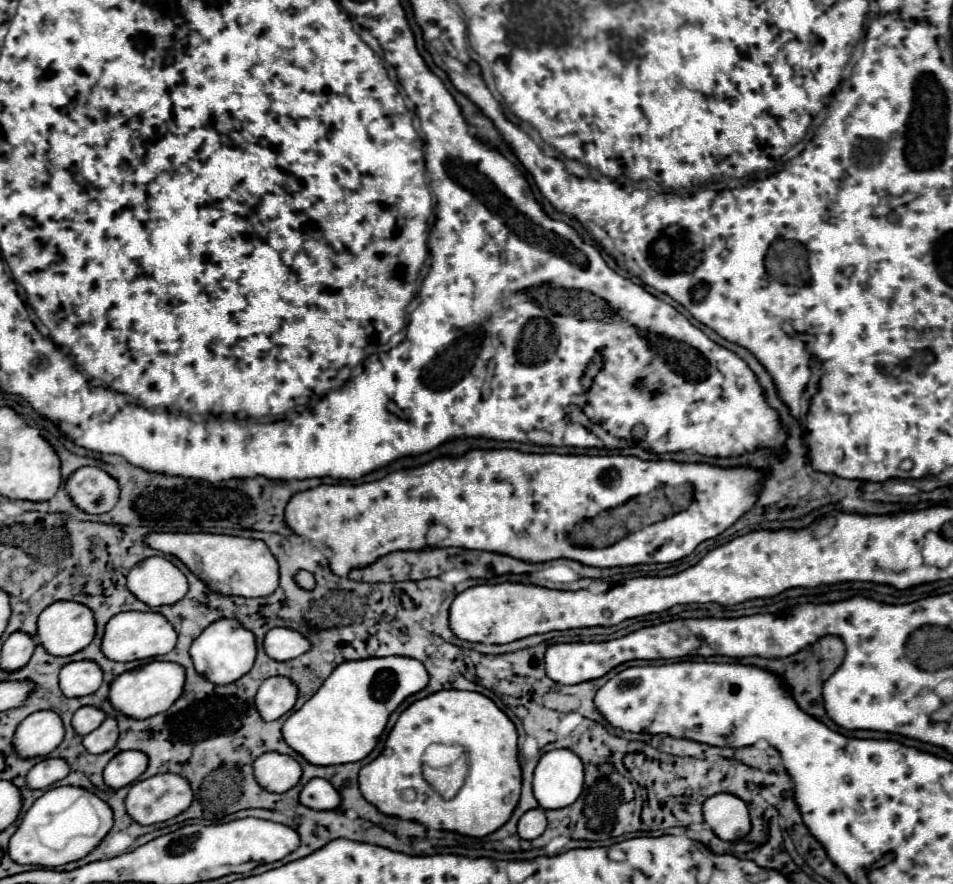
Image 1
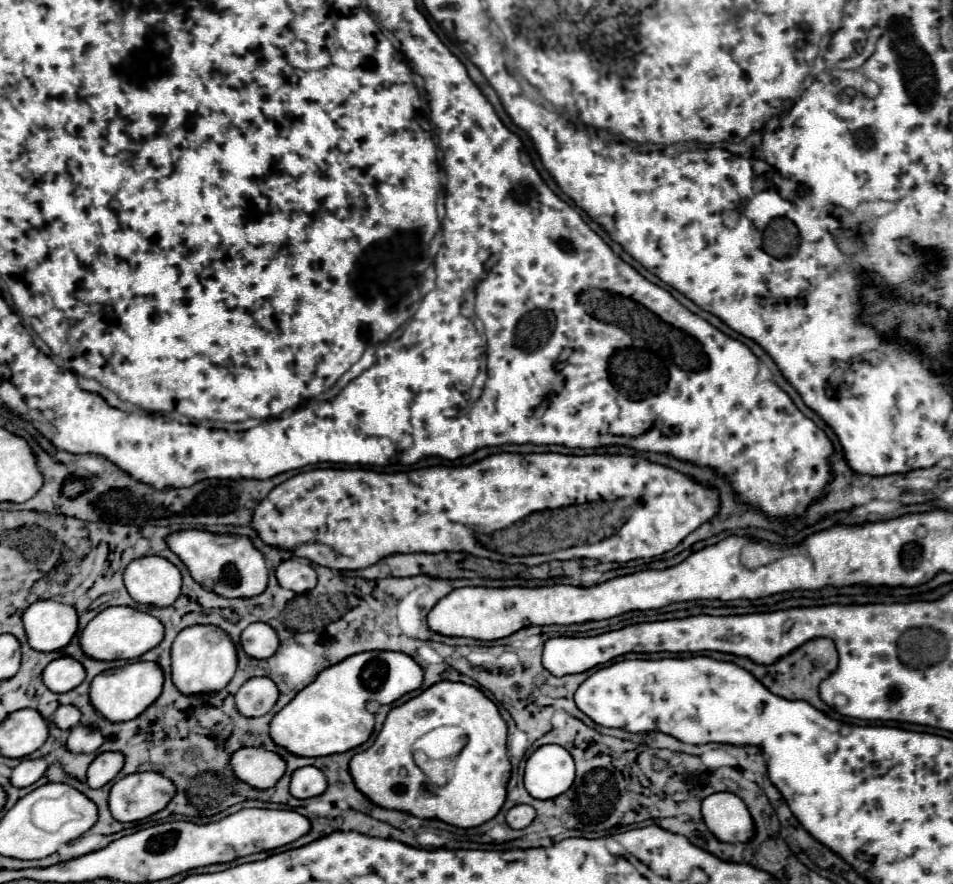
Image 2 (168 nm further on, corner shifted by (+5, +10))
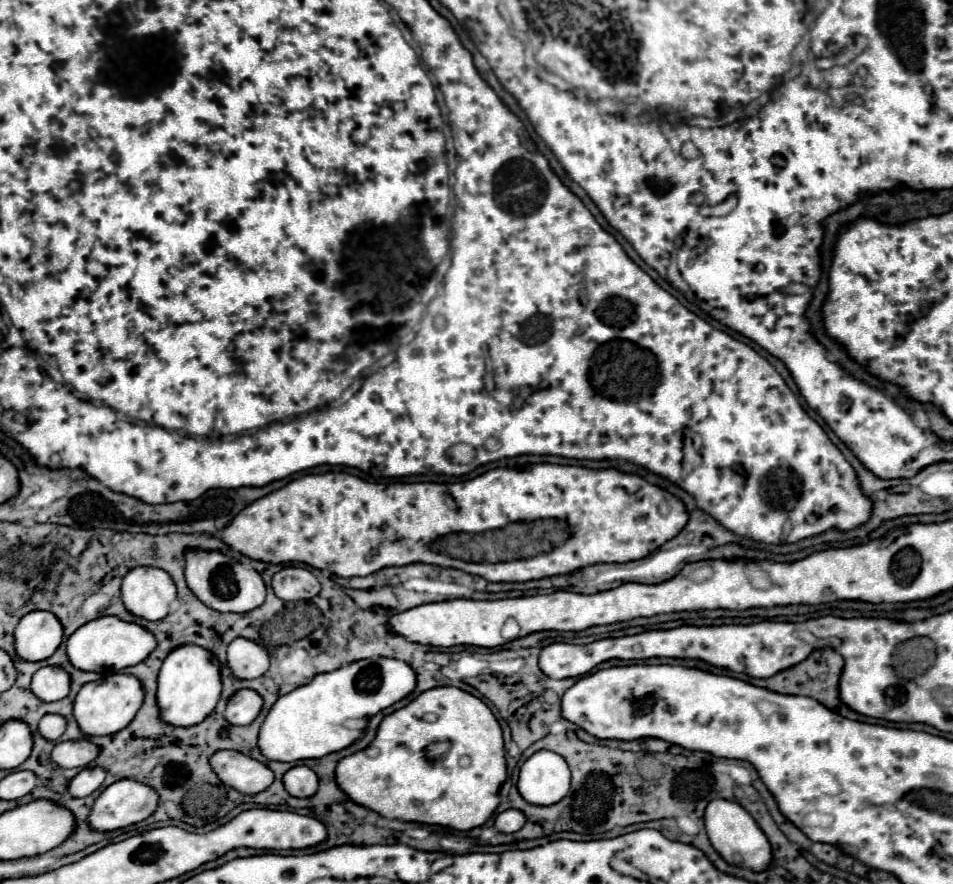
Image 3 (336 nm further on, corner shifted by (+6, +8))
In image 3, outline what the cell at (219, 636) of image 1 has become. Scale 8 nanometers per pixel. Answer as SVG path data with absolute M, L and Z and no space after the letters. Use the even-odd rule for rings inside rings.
M180 645L176 647L164 661L160 675L158 675L158 705L160 705L160 715L166 723L176 725L176 727L190 727L200 723L206 715L212 713L220 699L222 691L222 681L220 681L220 663L208 649L200 649L200 645Z

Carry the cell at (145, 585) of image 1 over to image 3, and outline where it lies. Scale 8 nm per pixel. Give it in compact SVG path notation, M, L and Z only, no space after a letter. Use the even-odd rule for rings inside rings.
M136 567L130 569L122 581L122 601L126 609L142 619L164 619L174 599L176 585L164 569Z

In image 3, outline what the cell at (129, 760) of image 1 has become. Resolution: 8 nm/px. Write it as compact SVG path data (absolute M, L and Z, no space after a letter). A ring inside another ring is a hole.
M86 767L82 769L72 781L70 781L70 787L68 787L68 793L72 797L88 797L92 791L96 791L102 781L106 779L106 773L104 769L100 767Z

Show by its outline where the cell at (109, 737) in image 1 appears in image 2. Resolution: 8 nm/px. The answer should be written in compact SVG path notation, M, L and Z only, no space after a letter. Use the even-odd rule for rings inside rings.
M77 725L75 729L71 729L71 735L67 739L67 751L95 753L101 747L101 743L103 743L103 739L101 739L101 733L97 729Z

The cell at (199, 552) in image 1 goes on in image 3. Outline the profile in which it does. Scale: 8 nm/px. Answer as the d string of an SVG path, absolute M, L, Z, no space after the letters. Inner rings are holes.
M186 549L184 551L186 561L186 583L190 591L208 607L228 613L246 613L256 607L260 607L266 599L266 585L258 571L246 569L236 559L212 549L212 551L198 551L198 549Z

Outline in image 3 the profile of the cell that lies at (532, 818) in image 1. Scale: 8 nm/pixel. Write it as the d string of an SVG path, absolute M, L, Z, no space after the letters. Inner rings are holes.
M506 809L502 813L498 813L496 817L496 829L502 833L516 833L524 827L524 813L520 813L520 809Z

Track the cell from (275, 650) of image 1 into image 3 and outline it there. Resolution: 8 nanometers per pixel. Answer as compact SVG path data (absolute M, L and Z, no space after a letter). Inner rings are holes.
M238 637L228 645L228 665L238 679L256 679L270 667L270 655L256 641Z

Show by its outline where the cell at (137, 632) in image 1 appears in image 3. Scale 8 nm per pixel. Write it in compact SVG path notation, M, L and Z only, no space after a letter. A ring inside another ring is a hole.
M112 615L98 617L82 625L66 641L66 653L70 657L70 663L82 671L94 671L94 673L120 671L124 667L136 665L144 661L152 653L152 649L156 649L156 637L148 629L144 629L138 623L128 623Z

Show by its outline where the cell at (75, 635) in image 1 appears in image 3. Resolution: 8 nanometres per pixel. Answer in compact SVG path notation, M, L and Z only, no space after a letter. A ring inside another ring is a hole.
M30 611L26 613L16 631L16 653L26 661L48 659L64 639L64 627L54 613Z

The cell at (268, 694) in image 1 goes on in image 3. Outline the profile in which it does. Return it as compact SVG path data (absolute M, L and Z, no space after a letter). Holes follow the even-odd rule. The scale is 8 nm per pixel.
M240 689L238 695L232 695L226 707L226 719L232 725L250 725L260 709L264 705L264 699L254 689Z

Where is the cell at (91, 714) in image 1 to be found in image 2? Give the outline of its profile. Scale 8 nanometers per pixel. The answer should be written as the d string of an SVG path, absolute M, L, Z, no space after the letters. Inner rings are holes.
M61 705L55 713L53 713L53 723L59 729L73 729L81 719L81 713L75 707L69 705Z

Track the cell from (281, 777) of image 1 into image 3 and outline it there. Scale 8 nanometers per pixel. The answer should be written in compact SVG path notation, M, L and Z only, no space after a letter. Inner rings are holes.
M218 751L212 755L210 765L226 785L246 795L256 795L274 781L274 773L264 763L240 751Z

